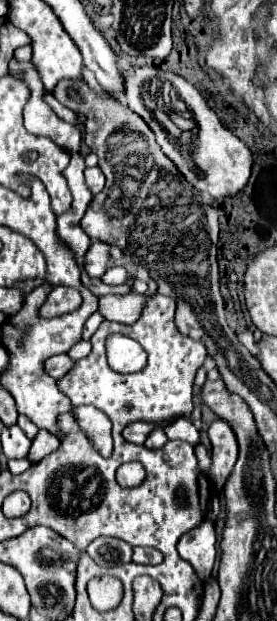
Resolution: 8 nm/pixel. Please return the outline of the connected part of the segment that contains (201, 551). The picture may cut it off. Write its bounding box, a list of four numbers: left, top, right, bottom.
[178,519,216,581]

